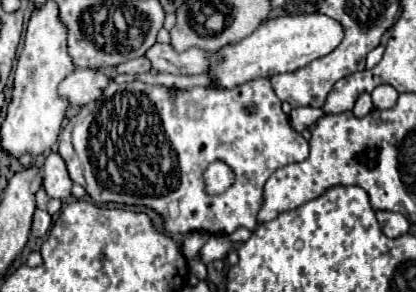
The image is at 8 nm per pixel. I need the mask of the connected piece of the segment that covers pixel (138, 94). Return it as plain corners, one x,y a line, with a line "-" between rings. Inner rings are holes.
265,78
245,82
231,90
173,90
143,82
111,82
103,92
103,98
83,108
77,118
69,120
67,128
59,136
59,154
67,162
71,180
81,184
97,204
113,202
125,206
147,206
163,218
165,232
169,234
187,234
195,230
231,234
241,226
255,230
267,178
285,164
303,162
309,154
309,146
307,140
289,124
288,116
281,110
281,100
-
215,160
225,162
233,170
235,180
227,192
209,196
203,172

